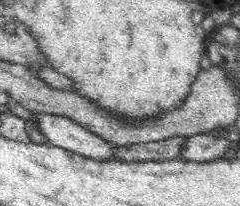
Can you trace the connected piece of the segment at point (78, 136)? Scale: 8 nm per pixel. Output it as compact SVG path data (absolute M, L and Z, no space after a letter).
M36 114L35 120L49 144L86 156L87 159L110 161L116 146L87 130L66 116Z

